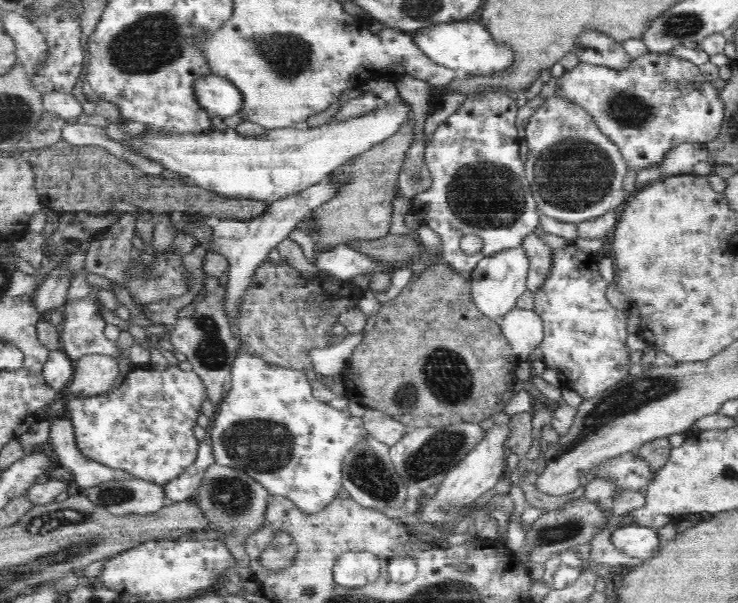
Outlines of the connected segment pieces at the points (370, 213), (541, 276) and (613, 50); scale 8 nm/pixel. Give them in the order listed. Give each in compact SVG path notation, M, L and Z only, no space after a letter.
M410 120L404 121L390 138L375 144L370 150L353 156L346 165L332 171L328 178L337 178L339 186L335 195L313 209L311 218L316 234L315 252L324 252L340 244L348 245L353 239L373 240L388 234L391 225L392 206L399 192L397 187L402 162L408 148L417 137Z
M538 233L529 234L522 241L521 247L530 259L526 278L527 290L538 292L546 282L552 270L552 248L538 237Z
M588 30L580 38L576 38L576 42L580 42L574 46L574 53L579 62L607 66L616 70L626 70L630 66L632 59L622 45L601 32Z

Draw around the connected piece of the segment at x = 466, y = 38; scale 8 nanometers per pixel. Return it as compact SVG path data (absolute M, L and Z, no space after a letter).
M478 22L438 23L420 29L413 34L416 46L430 60L459 72L460 75L489 75L506 70L513 61L513 50L509 44L500 44Z

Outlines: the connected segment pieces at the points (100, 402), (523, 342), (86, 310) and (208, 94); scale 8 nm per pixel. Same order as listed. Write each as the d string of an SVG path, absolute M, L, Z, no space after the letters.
M172 365L164 371L137 366L128 373L119 388L114 388L106 394L68 397L64 413L70 415L78 451L86 459L126 470L132 477L140 480L165 485L178 478L197 458L200 444L194 437L192 428L197 424L197 418L202 415L200 410L206 396L204 381L193 371L183 372L178 366Z
M516 306L493 322L500 326L502 335L519 361L530 361L533 350L544 340L544 323L534 310L521 310Z
M90 291L86 298L74 299L64 304L64 323L60 326L61 328L61 349L70 360L76 364L77 360L84 355L102 354L113 356L114 358L124 358L128 360L129 350L122 352L116 347L115 342L111 342L104 336L105 322L102 319L98 310L104 306L96 296Z
M210 74L196 78L194 96L206 111L223 119L243 110L242 93L226 77Z

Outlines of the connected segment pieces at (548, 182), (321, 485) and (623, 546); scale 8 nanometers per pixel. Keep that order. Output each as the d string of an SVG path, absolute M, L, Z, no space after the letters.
M553 96L545 100L526 125L527 160L523 164L525 179L541 214L562 222L577 224L604 216L606 212L621 208L630 196L624 191L624 177L628 165L620 148L600 131L586 110L566 98Z
M241 341L240 350L238 355L234 359L232 364L230 384L232 388L228 391L226 397L224 397L220 404L215 406L216 412L212 422L212 428L210 428L210 442L212 442L212 453L214 453L214 460L216 464L222 466L229 466L234 470L240 470L251 476L256 482L259 482L269 494L279 494L285 496L288 500L291 500L306 516L312 516L312 514L318 514L326 508L326 504L330 504L338 492L342 490L342 464L344 464L344 458L359 444L365 440L367 436L367 430L364 426L364 421L360 417L352 415L347 409L338 410L331 407L328 403L318 401L312 395L312 388L310 386L310 380L307 376L298 370L292 370L283 368L271 362L266 362L262 358L252 355L247 348L244 348Z
M638 523L623 525L611 534L612 544L624 555L632 558L646 559L662 546L654 528L640 526Z

